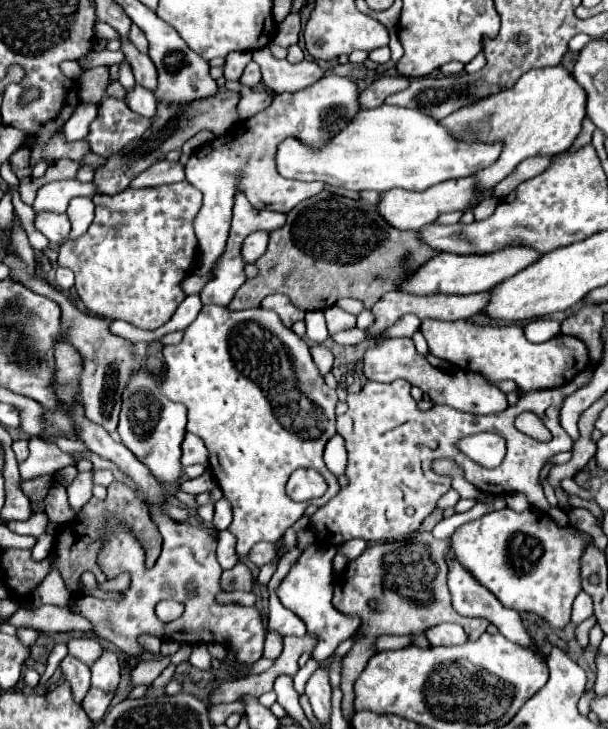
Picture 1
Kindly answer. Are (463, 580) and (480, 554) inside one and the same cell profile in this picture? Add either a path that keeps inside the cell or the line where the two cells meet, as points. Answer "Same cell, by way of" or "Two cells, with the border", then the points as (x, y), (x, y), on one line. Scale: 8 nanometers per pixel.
Two cells, with the border (453, 557), (457, 558), (459, 563), (466, 567), (467, 571), (470, 571), (479, 583), (482, 583), (499, 599)

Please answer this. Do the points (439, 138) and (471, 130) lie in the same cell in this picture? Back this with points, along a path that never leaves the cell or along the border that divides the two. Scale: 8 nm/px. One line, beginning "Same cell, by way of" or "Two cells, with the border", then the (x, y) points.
Two cells, with the border (439, 122), (446, 130), (450, 131), (450, 134), (456, 140), (461, 140), (468, 144), (474, 142), (501, 144), (502, 149), (499, 158), (492, 164)

